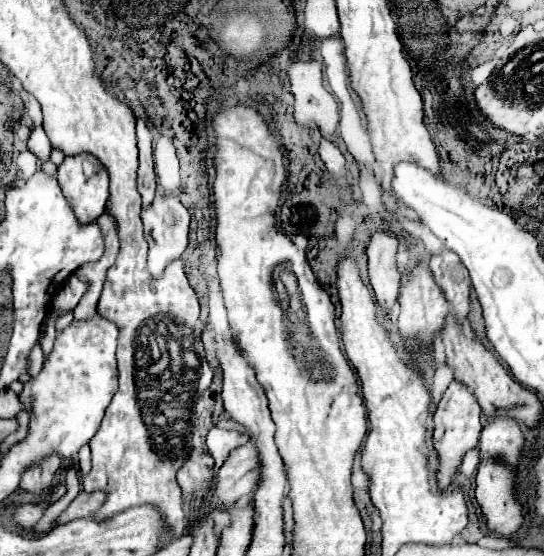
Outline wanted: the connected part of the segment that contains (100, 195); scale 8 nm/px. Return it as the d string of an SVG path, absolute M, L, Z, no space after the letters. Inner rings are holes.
M85 153L85 155L75 155L75 157L65 157L61 167L57 169L57 181L65 199L71 203L71 209L75 211L79 225L95 223L99 215L105 213L105 203L109 197L109 175L105 167L93 155Z

